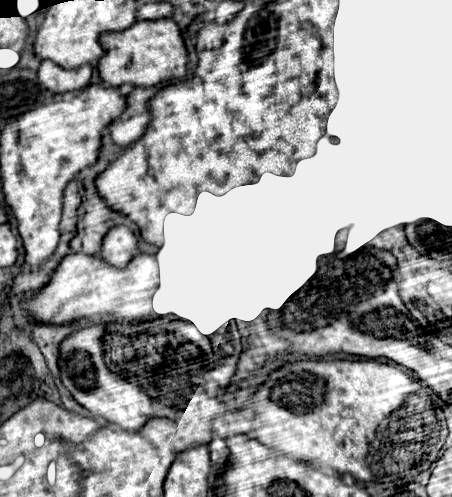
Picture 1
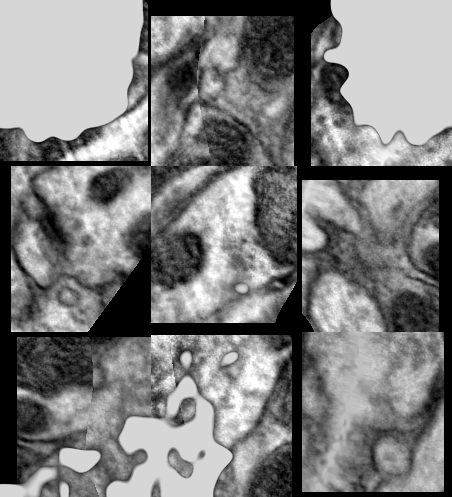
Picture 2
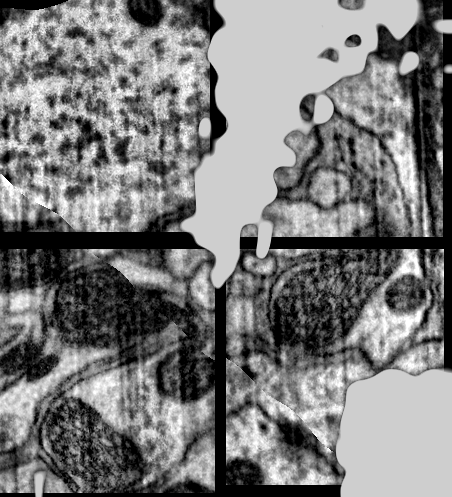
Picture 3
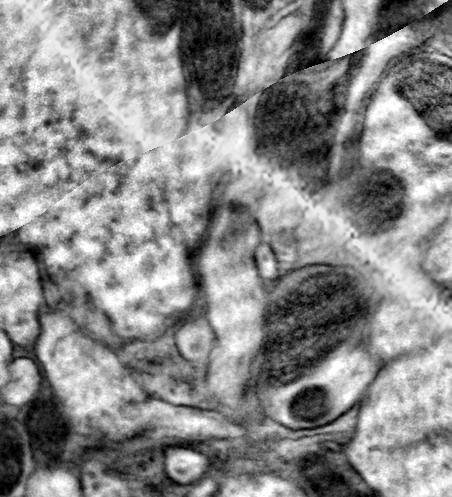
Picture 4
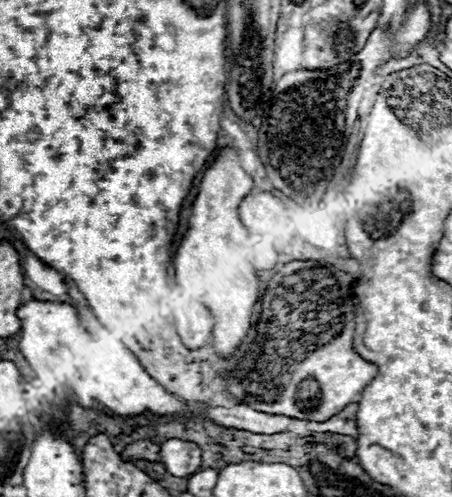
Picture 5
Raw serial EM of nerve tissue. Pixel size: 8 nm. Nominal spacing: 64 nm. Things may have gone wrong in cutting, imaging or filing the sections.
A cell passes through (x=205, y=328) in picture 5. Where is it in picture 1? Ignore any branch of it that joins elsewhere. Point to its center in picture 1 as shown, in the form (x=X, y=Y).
(x=118, y=245)

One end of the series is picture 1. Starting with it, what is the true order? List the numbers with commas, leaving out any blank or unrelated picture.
1, 2, 4, 3, 5

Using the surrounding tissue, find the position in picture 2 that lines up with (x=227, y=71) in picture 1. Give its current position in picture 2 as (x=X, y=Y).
(x=344, y=138)

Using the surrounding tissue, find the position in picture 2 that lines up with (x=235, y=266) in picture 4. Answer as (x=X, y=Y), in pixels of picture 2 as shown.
(x=168, y=102)

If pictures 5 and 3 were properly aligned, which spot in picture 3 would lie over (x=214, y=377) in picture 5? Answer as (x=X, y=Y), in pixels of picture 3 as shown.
(x=375, y=201)

